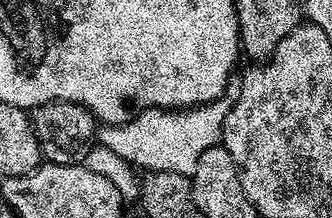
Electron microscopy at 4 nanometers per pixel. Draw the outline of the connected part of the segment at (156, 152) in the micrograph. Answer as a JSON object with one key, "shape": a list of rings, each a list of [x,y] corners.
{"shape":[[[222,98],[213,100],[210,104],[193,105],[190,109],[145,108],[139,113],[134,113],[132,119],[125,123],[100,125],[95,138],[100,147],[114,151],[115,154],[138,169],[183,173],[191,176],[200,155],[205,150],[214,148],[220,143],[223,122],[230,112],[230,106],[231,102]]]}

